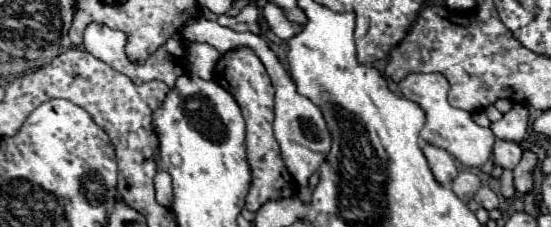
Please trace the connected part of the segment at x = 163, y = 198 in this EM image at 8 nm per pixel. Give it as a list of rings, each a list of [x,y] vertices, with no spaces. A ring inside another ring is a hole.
[[[159,171],[155,175],[155,191],[157,191],[157,203],[163,207],[171,207],[173,187],[171,187],[171,177],[167,171]]]

